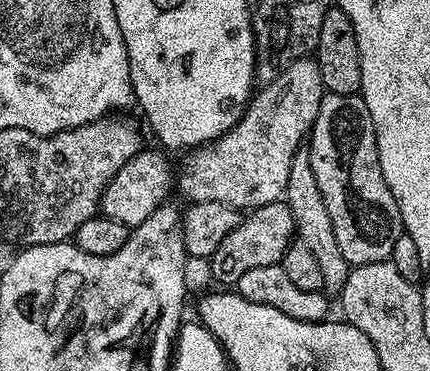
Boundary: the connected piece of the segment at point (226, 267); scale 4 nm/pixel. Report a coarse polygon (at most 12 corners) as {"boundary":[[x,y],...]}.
{"boundary":[[287,202],[249,210],[212,253],[213,280],[235,285],[280,263],[293,242]]}

